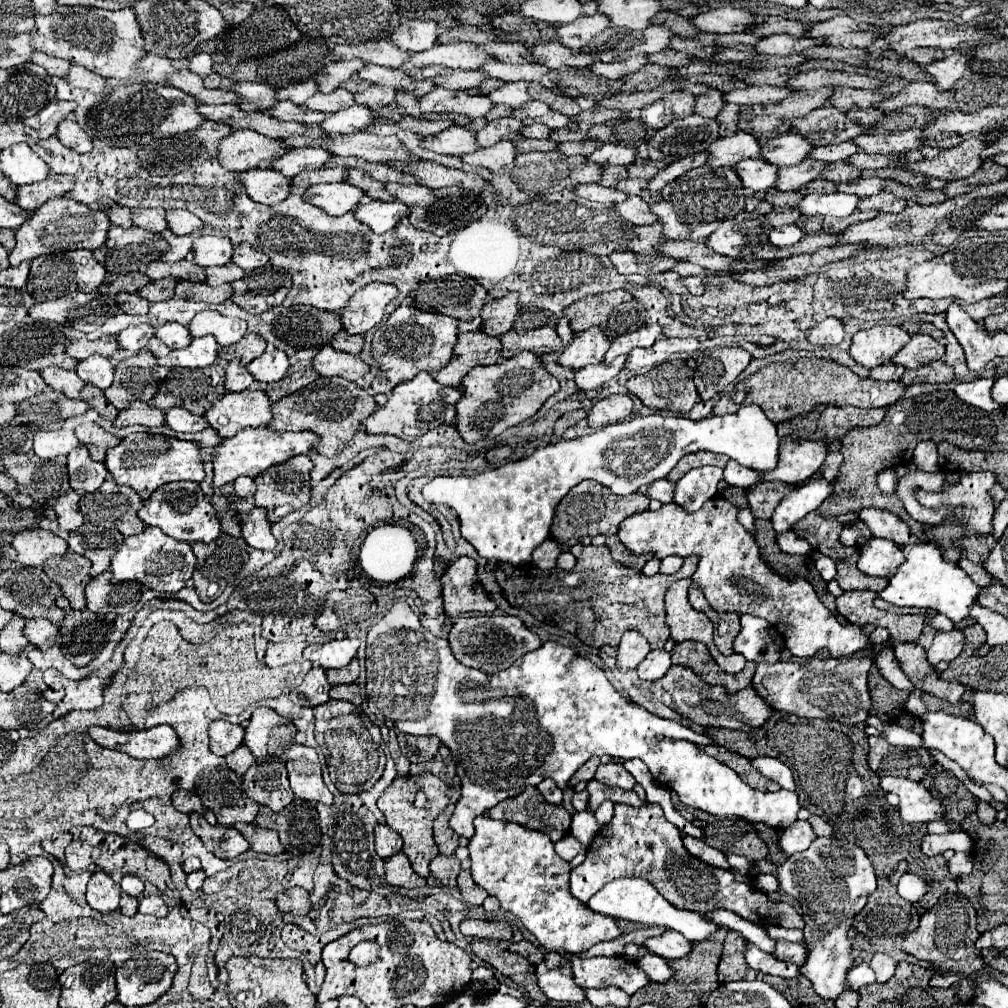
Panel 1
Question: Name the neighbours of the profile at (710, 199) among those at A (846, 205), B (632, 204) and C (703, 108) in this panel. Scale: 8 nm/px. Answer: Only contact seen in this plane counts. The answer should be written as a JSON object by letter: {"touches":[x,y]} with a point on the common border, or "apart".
{"A":"apart","B":{"touches":[654,212]},"C":"apart"}

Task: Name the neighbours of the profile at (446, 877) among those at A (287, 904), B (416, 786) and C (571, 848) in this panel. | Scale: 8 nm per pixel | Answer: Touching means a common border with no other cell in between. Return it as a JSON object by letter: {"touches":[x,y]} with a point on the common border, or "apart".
{"A":"apart","B":{"touches":[429,862]},"C":"apart"}

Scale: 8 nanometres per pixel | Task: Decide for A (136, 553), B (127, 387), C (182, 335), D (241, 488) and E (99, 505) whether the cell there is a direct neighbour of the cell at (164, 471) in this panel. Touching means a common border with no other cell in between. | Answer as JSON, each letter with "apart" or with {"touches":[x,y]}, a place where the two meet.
{"A":"apart","B":"apart","C":"apart","D":"apart","E":{"touches":[127,486]}}

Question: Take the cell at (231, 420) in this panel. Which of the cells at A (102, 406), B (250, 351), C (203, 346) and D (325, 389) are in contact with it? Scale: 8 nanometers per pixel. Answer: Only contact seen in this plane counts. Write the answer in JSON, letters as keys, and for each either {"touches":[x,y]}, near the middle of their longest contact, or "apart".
{"A":"apart","B":"apart","C":"apart","D":{"touches":[272,415]}}

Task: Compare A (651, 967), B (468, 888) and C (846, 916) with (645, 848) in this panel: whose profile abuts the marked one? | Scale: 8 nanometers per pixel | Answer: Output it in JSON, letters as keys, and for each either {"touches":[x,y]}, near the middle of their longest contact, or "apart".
{"A":"apart","B":"apart","C":{"touches":[802,918]}}

